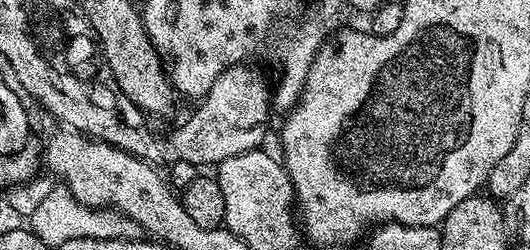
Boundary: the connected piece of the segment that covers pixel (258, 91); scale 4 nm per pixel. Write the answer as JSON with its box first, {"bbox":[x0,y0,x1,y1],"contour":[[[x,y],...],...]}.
{"bbox":[88,63,273,166],"contour":[[[242,63],[225,69],[207,95],[202,97],[200,104],[203,105],[172,136],[167,137],[158,136],[153,129],[143,125],[144,113],[129,102],[121,90],[111,92],[111,88],[107,88],[107,124],[95,120],[88,136],[156,166],[170,166],[180,160],[198,166],[217,166],[225,158],[254,152],[262,145],[259,143],[267,132],[267,119],[273,113],[273,92],[269,84],[267,88],[266,78],[257,69],[247,67],[251,66]]]}

